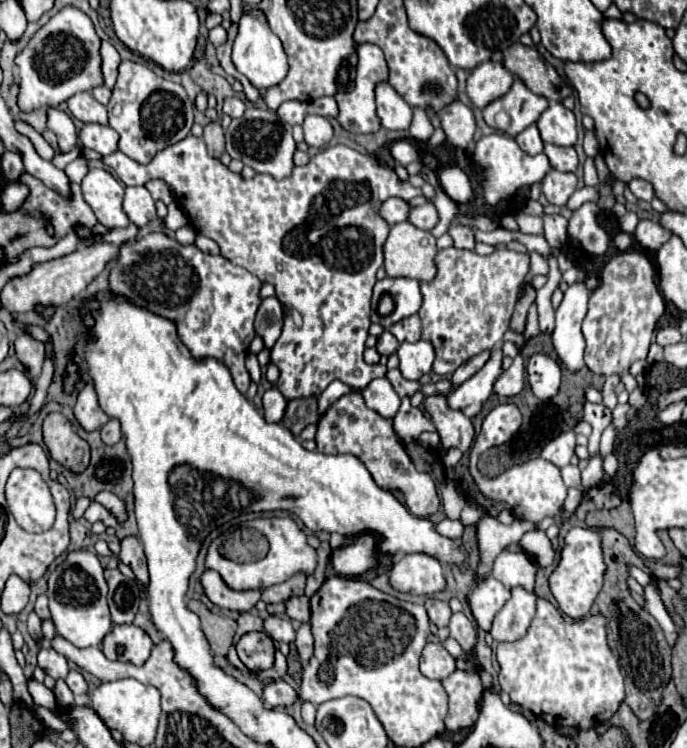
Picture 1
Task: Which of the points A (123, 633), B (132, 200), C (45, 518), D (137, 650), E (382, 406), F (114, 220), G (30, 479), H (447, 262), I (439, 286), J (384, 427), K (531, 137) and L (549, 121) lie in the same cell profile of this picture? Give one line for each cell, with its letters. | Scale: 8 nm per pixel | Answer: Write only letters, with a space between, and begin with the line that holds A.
A D
B
C G
E
F
H I
J
K
L

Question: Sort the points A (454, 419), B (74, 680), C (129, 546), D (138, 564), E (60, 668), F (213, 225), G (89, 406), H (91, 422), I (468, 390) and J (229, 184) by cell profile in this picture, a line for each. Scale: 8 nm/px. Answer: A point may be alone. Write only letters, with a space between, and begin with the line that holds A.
A
B
C D
E
F J
G H
I

